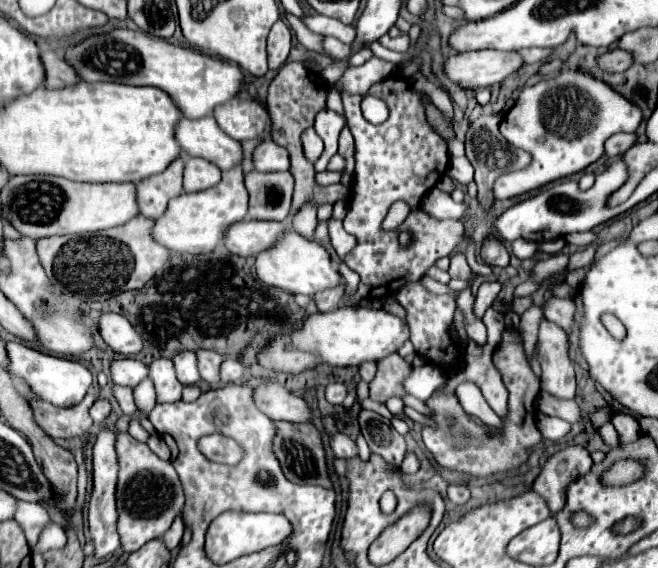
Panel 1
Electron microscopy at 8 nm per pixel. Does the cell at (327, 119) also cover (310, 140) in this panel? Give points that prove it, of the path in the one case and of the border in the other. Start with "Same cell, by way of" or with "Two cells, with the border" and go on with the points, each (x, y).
Two cells, with the border (313, 127), (316, 134), (323, 140), (322, 155), (314, 163)

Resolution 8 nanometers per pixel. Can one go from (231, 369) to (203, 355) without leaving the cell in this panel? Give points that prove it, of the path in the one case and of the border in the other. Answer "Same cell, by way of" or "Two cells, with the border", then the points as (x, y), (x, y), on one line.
Two cells, with the border (219, 384), (220, 366), (222, 365), (222, 362), (224, 362), (225, 357)

